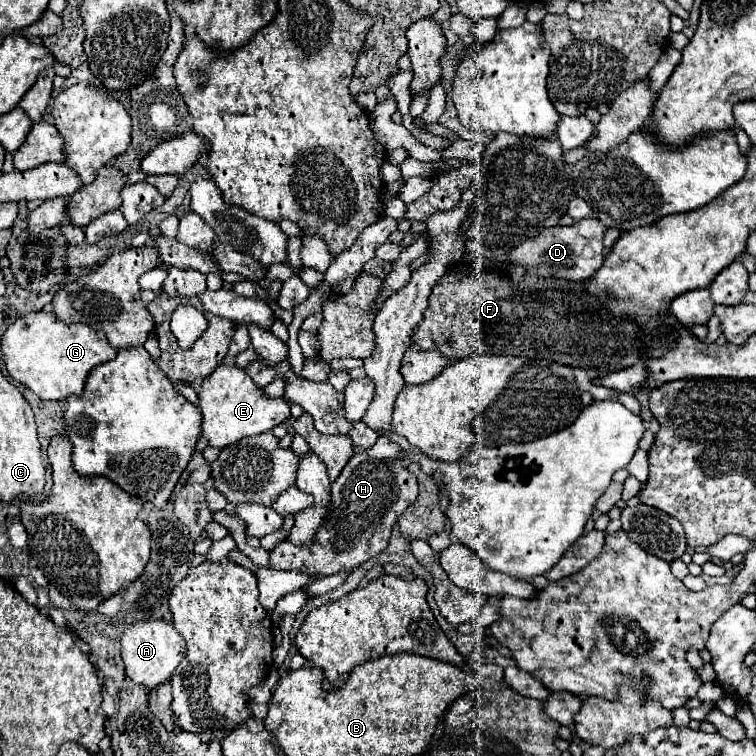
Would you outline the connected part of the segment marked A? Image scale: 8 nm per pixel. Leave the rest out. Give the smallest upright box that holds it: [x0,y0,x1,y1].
[122,619,186,689]

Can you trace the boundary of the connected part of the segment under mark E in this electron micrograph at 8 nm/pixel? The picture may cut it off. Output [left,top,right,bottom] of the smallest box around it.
[198,363,290,449]

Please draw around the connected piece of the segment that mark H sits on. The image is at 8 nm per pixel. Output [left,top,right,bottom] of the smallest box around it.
[270,455,418,577]

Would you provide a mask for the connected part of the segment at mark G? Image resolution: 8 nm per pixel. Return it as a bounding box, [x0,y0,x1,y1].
[2,311,116,401]

